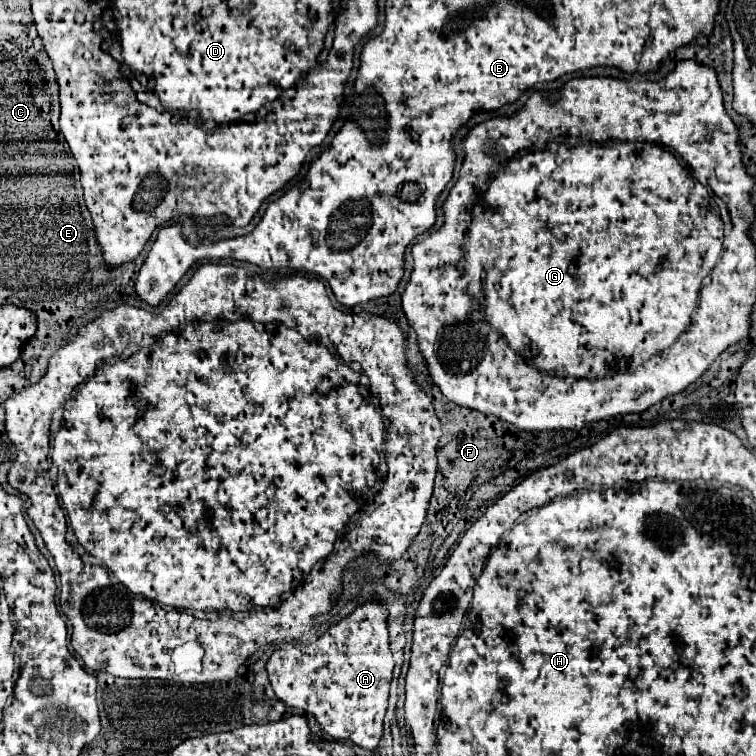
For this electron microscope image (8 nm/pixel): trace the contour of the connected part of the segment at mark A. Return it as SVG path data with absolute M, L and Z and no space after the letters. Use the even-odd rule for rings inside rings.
M373 596L347 618L331 624L313 644L275 650L267 660L269 682L275 696L287 706L313 714L323 732L335 740L375 750L383 734L393 654L389 650L387 606Z

